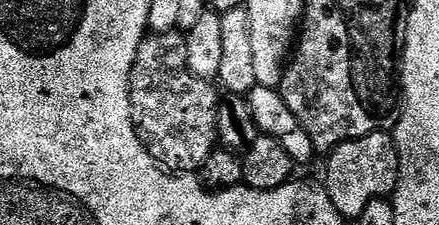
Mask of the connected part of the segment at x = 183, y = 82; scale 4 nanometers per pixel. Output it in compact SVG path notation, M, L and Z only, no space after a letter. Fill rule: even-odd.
M176 31L149 34L140 42L136 63L131 71L131 107L136 133L148 152L171 174L195 174L208 162L216 149L216 123L222 105L219 90L206 79L197 79L188 71L188 45L183 34Z

